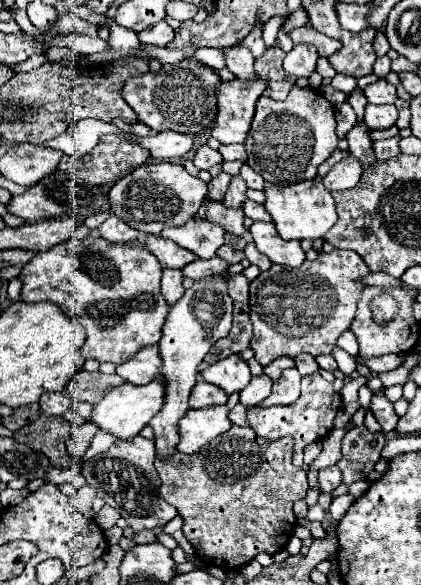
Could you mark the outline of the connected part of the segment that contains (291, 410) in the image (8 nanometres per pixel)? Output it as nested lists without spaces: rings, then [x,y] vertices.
[[[318,372],[312,376],[302,376],[302,394],[294,404],[288,406],[270,406],[270,408],[248,408],[246,420],[248,426],[268,440],[278,440],[282,436],[294,438],[294,466],[302,468],[302,452],[310,442],[322,440],[332,430],[332,420],[338,412],[338,406],[342,404],[340,394],[332,388],[330,382],[326,382]]]

